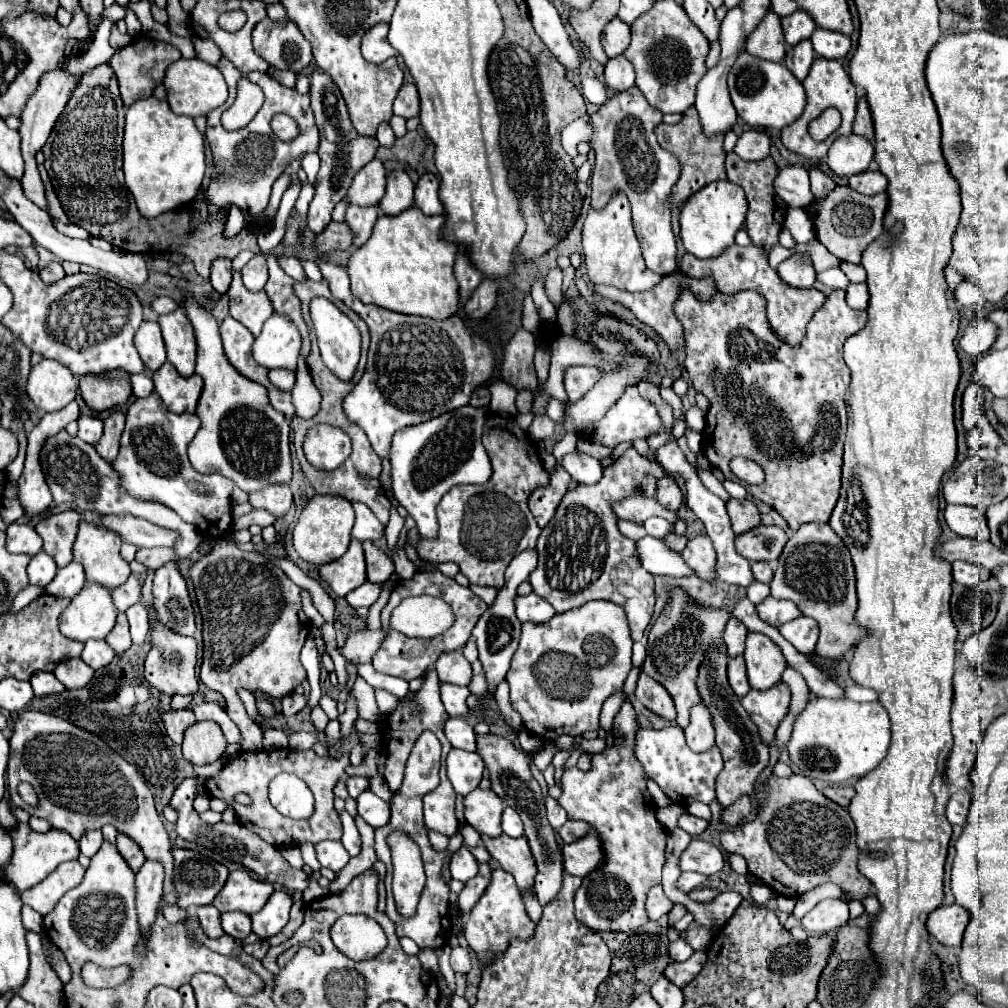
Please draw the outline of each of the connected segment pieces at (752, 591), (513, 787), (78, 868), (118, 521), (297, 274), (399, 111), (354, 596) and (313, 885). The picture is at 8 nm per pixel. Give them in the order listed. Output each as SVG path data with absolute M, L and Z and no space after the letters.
M754 580L747 588L747 597L754 604L762 602L767 596L770 595L770 586Z
M478 737L478 755L484 759L488 771L490 771L490 781L492 789L500 795L500 799L518 811L524 823L524 833L528 839L528 845L532 849L534 861L536 861L536 877L534 877L534 889L538 895L538 903L544 907L556 899L556 895L562 889L562 879L564 879L564 865L562 865L562 853L560 845L556 841L556 831L548 825L546 819L546 807L542 799L542 791L538 781L530 773L530 761L532 755L526 755L518 751L508 739L500 737Z
M78 861L62 863L40 885L24 891L20 895L22 903L30 905L40 915L46 915L56 907L56 903L60 901L60 897L66 891L70 891L82 883L82 877L84 877L84 867Z
M106 515L98 521L98 525L116 531L122 537L122 541L130 541L138 547L174 547L176 541L180 539L180 533L160 525L152 525L150 521L136 519L132 515L124 517Z
M280 253L280 255L278 255L278 261L280 261L280 267L282 267L290 277L294 277L296 281L306 281L306 273L304 273L304 269L302 269L302 265L300 265L300 261L298 261L296 257Z
M406 83L394 101L394 115L402 115L410 119L410 117L416 117L418 113L420 113L418 89L414 83Z
M364 583L358 589L354 589L352 593L346 595L346 601L358 609L358 607L370 607L376 603L376 599L380 597L380 585L376 583Z
M311 874L308 875L310 876L309 879L310 884L308 888L303 892L303 900L305 904L310 904L312 901L320 899L329 894L328 888L320 886L317 880L311 878Z

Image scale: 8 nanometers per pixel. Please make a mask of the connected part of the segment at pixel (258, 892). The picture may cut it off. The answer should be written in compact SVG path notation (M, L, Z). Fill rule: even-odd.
M238 869L238 871L232 871L228 875L226 885L216 895L212 905L220 913L242 911L246 915L254 915L266 905L272 891L274 891L272 883L252 879L246 869Z

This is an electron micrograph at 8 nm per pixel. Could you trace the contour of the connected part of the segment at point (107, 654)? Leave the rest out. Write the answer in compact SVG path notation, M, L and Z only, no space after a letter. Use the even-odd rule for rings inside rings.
M86 641L86 647L82 651L82 659L92 667L92 669L100 669L106 667L112 659L114 659L114 651L106 645L106 641Z

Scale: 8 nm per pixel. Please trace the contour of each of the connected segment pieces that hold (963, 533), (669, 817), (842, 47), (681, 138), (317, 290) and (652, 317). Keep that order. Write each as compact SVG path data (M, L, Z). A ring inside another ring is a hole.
M946 505L944 519L946 519L948 527L960 537L972 537L972 539L980 539L980 541L990 539L986 515L978 509L964 507L964 505Z
M668 805L668 807L656 807L656 819L664 829L674 829L676 827L676 817L680 817L680 813L686 811L682 807L676 805Z
M816 29L810 37L816 55L820 57L836 57L836 59L844 59L846 53L850 51L850 37L848 35L840 35L834 31L824 31L824 29Z
M688 109L688 113L684 113L682 121L676 123L676 125L666 125L666 123L660 123L656 127L656 137L658 137L658 143L662 149L670 151L672 155L678 157L680 165L682 165L682 173L680 173L680 179L676 181L676 185L672 187L672 193L668 197L668 203L670 207L680 207L686 203L686 199L696 193L698 189L706 187L708 183L712 181L718 181L718 179L728 179L726 177L726 169L724 169L724 151L722 151L722 137L714 137L714 139L708 139L704 137L702 129L700 129L700 121L696 117L696 109Z
M314 281L296 283L294 289L296 289L296 295L298 295L300 301L302 301L302 313L304 313L306 323L310 325L310 329L314 329L314 327L312 327L312 321L310 321L310 301L312 301L314 297L326 297L328 301L332 301L334 305L338 305L342 311L348 311L348 307L346 307L342 301L338 301L338 299L332 297L326 281L320 281L320 283L314 283Z
M676 273L662 277L662 281L656 285L656 289L648 289L648 291L640 291L640 293L628 293L628 291L620 291L620 289L613 286L591 284L591 288L596 293L626 305L640 321L654 327L660 333L660 337L668 343L668 347L678 347L678 349L684 347L684 339L682 339L682 333L680 333L680 321L676 321L676 315L672 313L672 305L674 305L674 299L676 299L676 295L680 293L682 287L692 287L692 291L700 299L708 299L708 297L712 297L712 291L716 291L716 285L708 279L688 279L686 275L676 275Z

